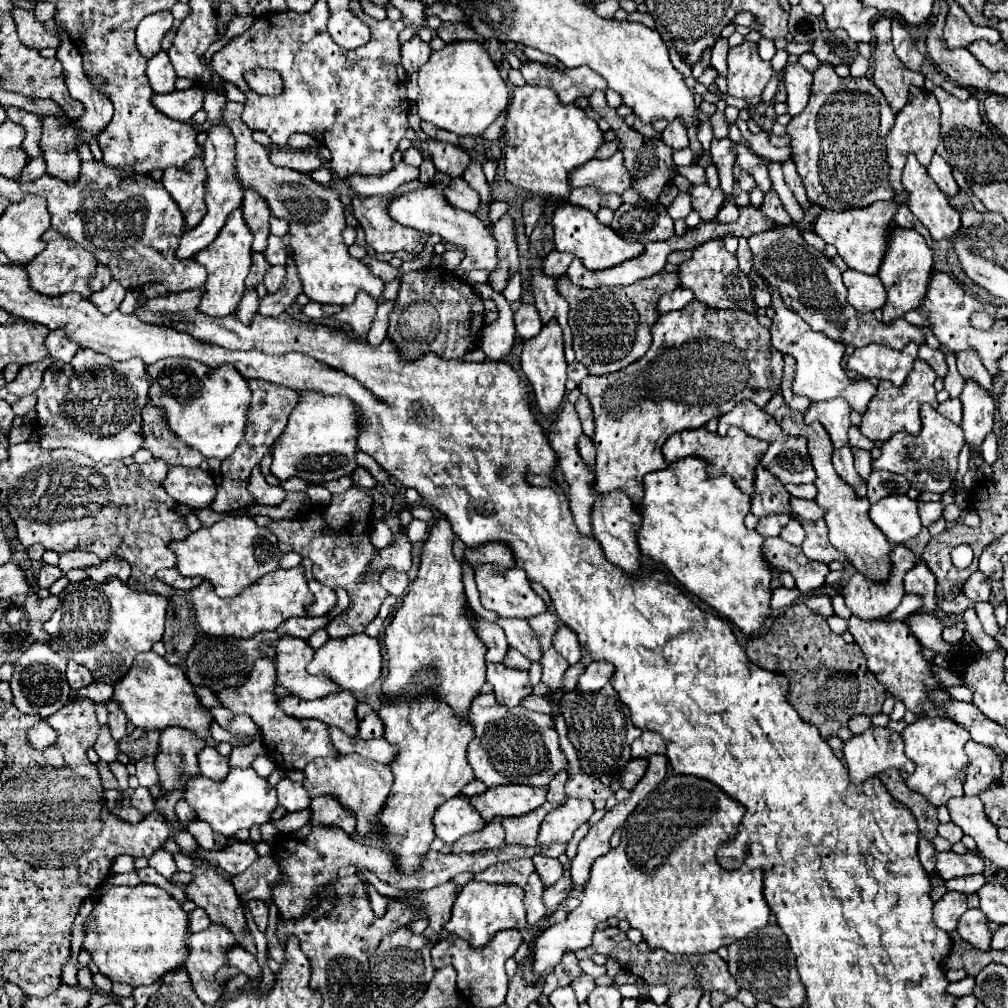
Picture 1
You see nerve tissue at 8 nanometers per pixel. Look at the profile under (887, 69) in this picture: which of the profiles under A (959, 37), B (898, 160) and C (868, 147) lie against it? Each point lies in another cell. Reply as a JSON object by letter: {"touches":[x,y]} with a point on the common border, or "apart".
{"A":"apart","B":{"touches":[909,96]},"C":{"touches":[886,100]}}

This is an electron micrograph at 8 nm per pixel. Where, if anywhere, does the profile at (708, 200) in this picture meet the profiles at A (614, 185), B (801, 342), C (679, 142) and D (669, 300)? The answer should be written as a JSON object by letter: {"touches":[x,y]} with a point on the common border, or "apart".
{"A":"apart","B":"apart","C":"apart","D":"apart"}

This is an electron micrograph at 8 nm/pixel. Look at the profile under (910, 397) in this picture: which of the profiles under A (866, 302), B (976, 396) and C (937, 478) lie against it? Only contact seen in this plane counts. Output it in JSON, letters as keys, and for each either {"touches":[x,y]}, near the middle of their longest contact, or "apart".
{"A":"apart","B":"apart","C":{"touches":[920,423]}}

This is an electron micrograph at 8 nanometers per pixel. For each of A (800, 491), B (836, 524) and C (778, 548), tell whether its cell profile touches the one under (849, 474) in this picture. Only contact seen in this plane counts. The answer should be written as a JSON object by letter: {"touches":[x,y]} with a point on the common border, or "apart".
{"A":"apart","B":{"touches":[843,479]},"C":"apart"}

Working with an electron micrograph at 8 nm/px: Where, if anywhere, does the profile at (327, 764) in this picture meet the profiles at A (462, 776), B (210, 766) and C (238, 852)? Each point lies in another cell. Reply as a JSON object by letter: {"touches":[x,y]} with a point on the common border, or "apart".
{"A":{"touches":[386,797]},"B":"apart","C":"apart"}

